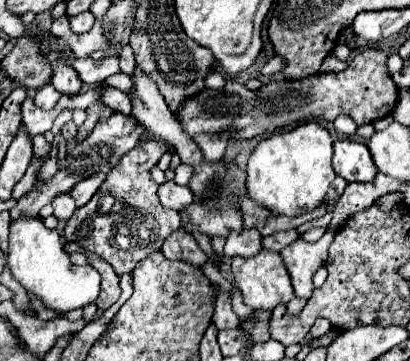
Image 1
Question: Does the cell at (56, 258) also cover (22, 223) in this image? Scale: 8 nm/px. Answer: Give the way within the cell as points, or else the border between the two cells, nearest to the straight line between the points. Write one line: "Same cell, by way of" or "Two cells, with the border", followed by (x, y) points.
Same cell, by way of (43, 258)

